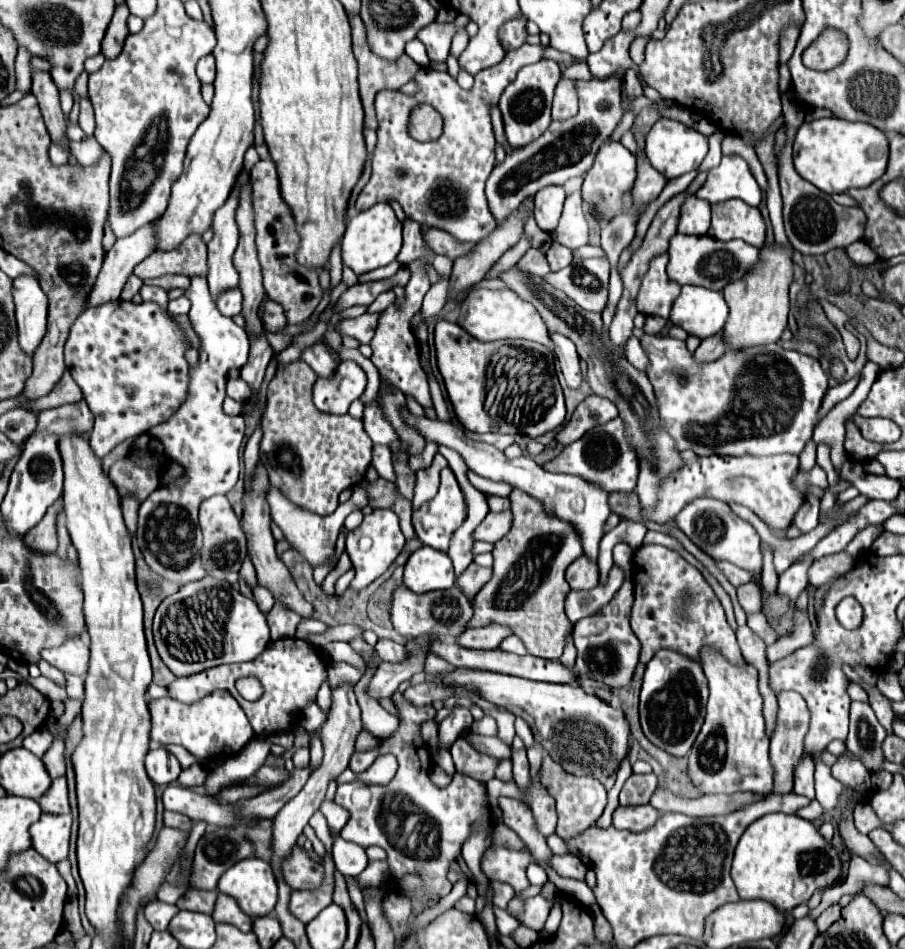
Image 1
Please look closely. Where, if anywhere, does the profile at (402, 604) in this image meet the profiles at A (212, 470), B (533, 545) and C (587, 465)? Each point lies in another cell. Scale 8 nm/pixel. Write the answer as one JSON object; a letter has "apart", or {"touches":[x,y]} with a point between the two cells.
{"A":"apart","B":{"touches":[472,614]},"C":"apart"}

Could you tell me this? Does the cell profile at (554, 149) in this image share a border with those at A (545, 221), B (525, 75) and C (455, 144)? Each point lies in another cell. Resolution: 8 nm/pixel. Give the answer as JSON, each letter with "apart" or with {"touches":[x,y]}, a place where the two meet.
{"A":{"touches":[547,185]},"B":{"touches":[532,139]},"C":{"touches":[487,197]}}

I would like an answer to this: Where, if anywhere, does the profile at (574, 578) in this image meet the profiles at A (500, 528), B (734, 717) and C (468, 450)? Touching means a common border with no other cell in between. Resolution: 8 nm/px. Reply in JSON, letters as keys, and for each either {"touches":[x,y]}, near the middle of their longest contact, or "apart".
{"A":"apart","B":"apart","C":{"touches":[589,558]}}

